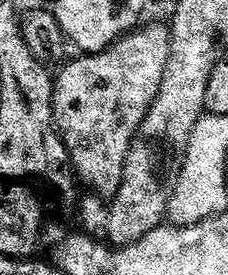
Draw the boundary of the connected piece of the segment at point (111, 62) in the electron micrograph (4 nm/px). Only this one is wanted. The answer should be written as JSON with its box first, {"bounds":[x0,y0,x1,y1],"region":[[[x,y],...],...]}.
{"bounds":[52,21,169,199],"region":[[[156,21],[150,22],[149,25],[141,24],[132,32],[118,38],[113,45],[107,45],[101,53],[86,53],[76,55],[73,61],[65,60],[59,66],[60,74],[55,74],[52,86],[52,118],[56,120],[56,129],[70,155],[75,180],[79,184],[81,181],[85,190],[94,192],[99,197],[111,199],[122,183],[122,167],[126,163],[130,139],[148,114],[150,103],[155,99],[158,87],[162,83],[169,32],[167,24],[159,25]]]}

